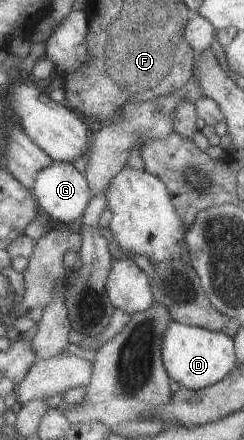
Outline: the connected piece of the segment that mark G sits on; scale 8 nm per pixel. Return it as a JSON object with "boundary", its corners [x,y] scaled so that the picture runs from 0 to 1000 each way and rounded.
{"boundary":[[[205,366],[201,377],[172,382],[143,398],[123,436],[152,468],[250,516],[275,516],[303,500],[324,498],[377,448],[348,402],[291,370],[250,366]]]}

